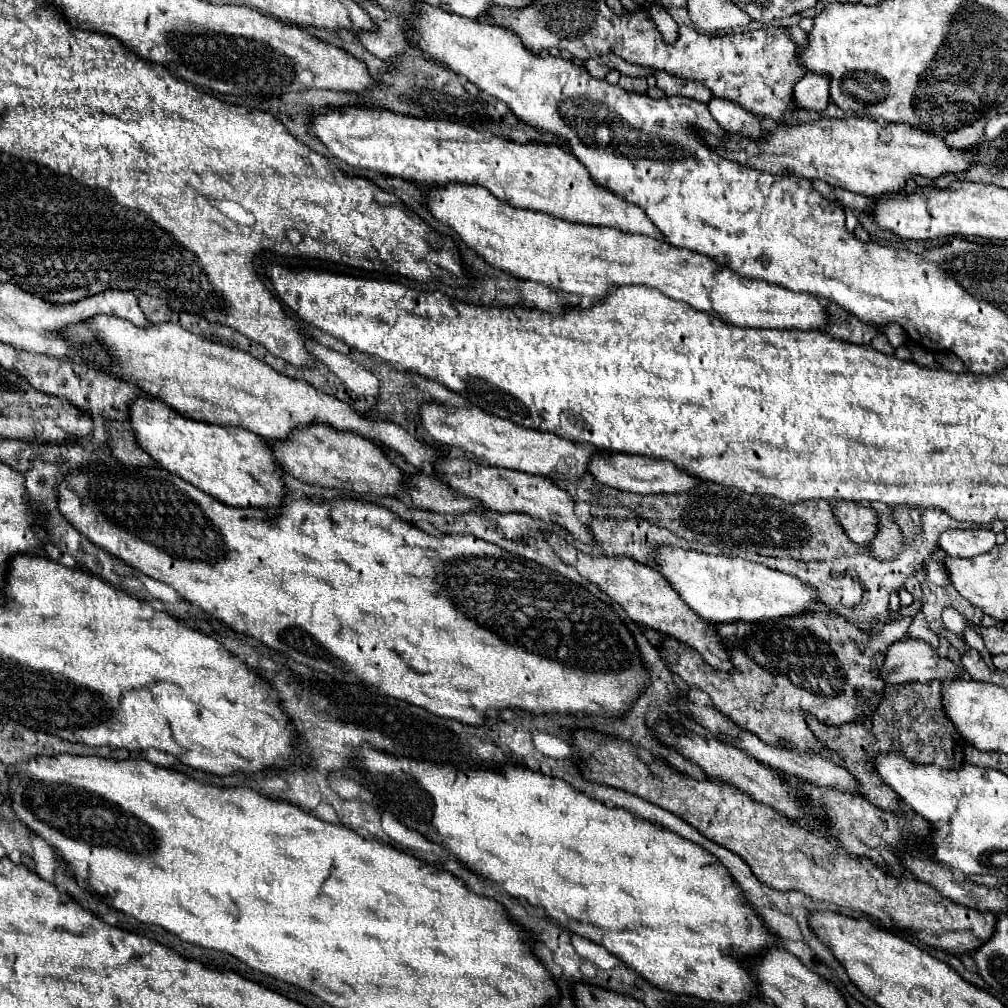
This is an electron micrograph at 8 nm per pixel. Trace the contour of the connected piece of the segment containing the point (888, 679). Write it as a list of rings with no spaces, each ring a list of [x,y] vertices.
[[[902,638],[888,646],[886,662],[878,670],[878,678],[886,684],[926,684],[934,678],[950,682],[950,678],[958,678],[958,674],[954,664],[938,656],[926,642]]]

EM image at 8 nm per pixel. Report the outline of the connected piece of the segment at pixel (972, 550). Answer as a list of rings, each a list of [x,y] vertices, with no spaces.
[[[948,528],[940,534],[938,546],[950,554],[960,558],[974,558],[978,554],[986,554],[996,544],[996,534],[992,530],[958,530]]]

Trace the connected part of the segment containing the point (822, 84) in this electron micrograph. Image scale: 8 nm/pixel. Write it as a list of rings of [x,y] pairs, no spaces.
[[[806,72],[800,82],[794,86],[794,104],[802,110],[822,112],[830,102],[828,94],[828,76]]]

